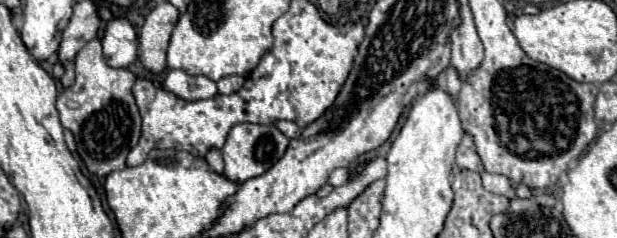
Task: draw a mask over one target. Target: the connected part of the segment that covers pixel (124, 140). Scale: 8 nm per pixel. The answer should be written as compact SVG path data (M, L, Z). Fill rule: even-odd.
M100 38L90 40L78 52L74 70L76 82L56 100L62 126L74 132L78 154L92 174L106 176L114 170L122 170L130 148L136 146L140 138L140 114L132 96L136 76L130 70L114 70L106 64Z

